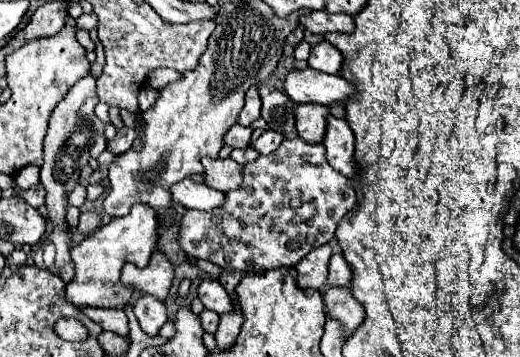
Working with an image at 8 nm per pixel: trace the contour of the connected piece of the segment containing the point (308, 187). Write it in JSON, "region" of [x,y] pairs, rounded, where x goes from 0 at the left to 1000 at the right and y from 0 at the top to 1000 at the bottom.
{"region":[[[548,387],[540,409],[490,454],[471,459],[460,532],[437,538],[437,566],[425,588],[387,594],[360,588],[344,622],[344,683],[371,723],[390,723],[421,739],[429,756],[517,756],[567,745],[587,711],[644,667],[648,622],[679,583],[683,538],[671,532],[671,504],[640,476],[625,443],[621,403],[594,403],[579,387]]]}

